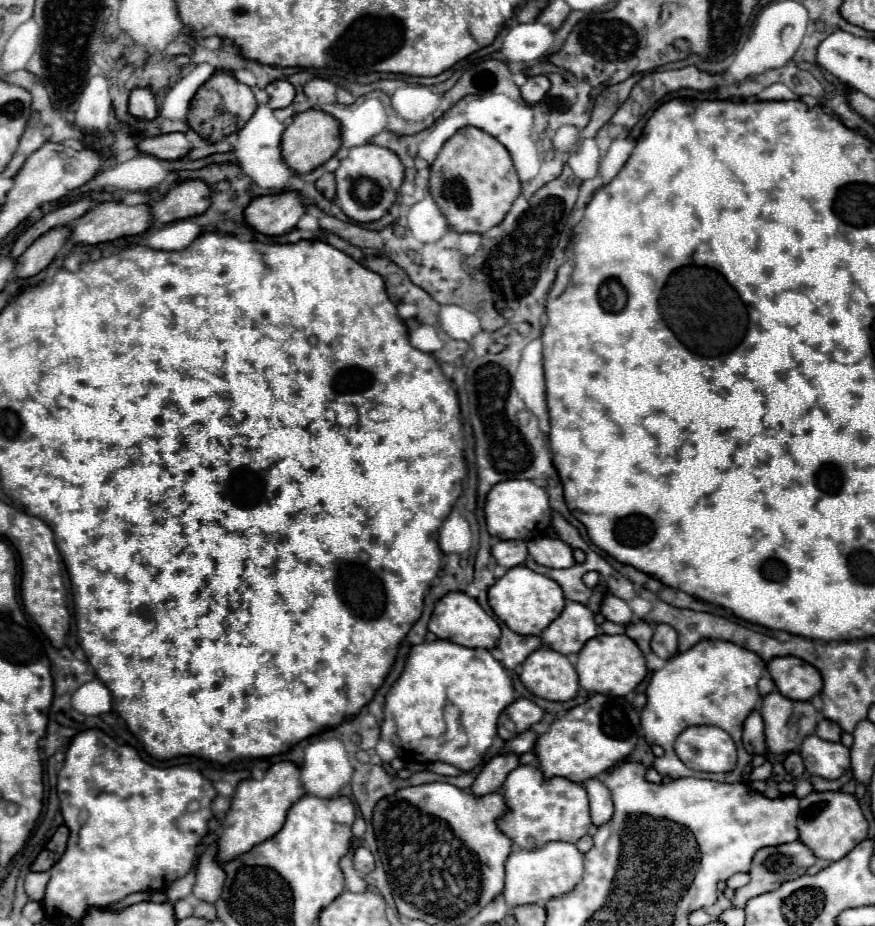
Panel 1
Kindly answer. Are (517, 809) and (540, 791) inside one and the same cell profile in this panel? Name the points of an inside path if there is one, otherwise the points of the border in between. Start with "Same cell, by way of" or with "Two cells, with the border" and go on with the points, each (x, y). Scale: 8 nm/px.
Same cell, by way of (531, 809)

